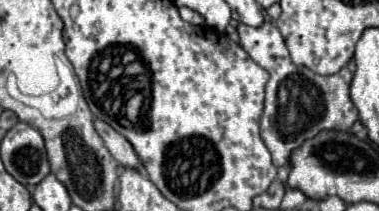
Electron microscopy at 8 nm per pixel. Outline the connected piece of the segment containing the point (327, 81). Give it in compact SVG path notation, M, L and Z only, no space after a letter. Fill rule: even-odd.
M265 21L261 27L239 23L237 31L241 37L241 47L257 65L267 69L269 73L265 87L265 111L261 115L261 139L271 151L273 163L277 167L287 167L291 149L303 145L307 137L315 137L315 133L321 133L323 129L349 131L351 125L359 119L357 109L349 99L349 85L353 75L347 67L329 77L317 75L307 67L297 67L289 57L279 29L269 21Z

